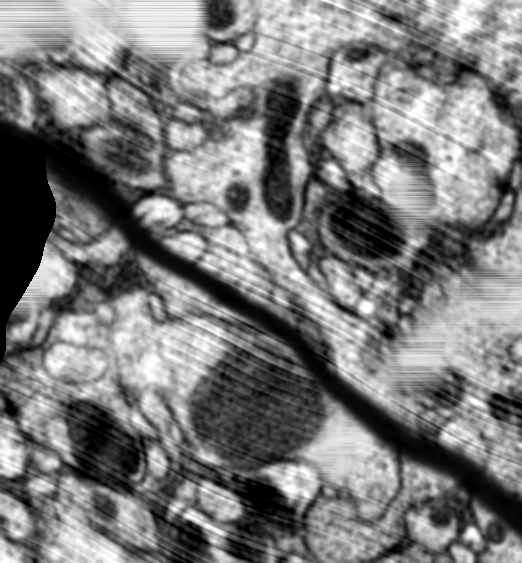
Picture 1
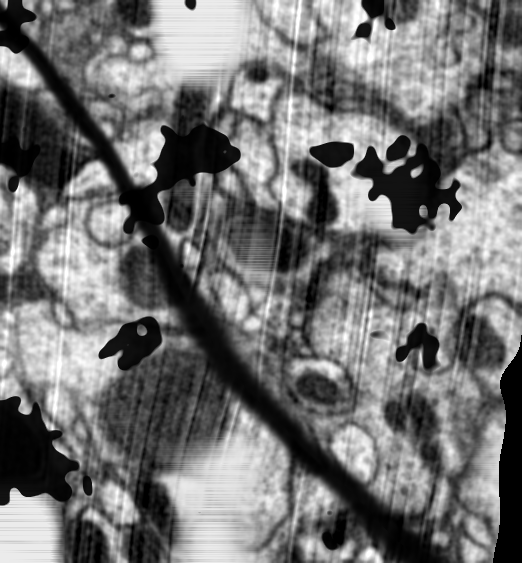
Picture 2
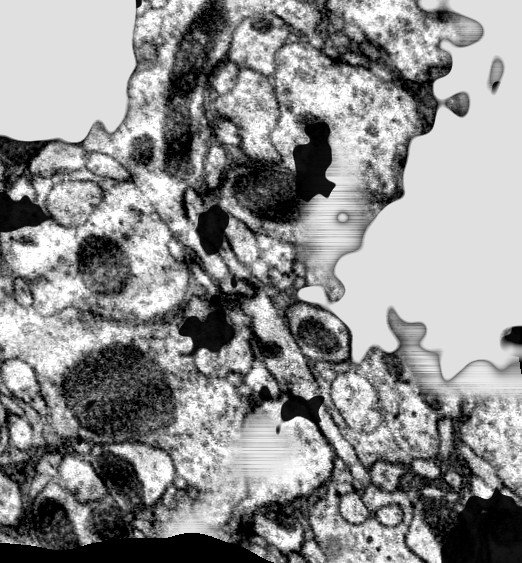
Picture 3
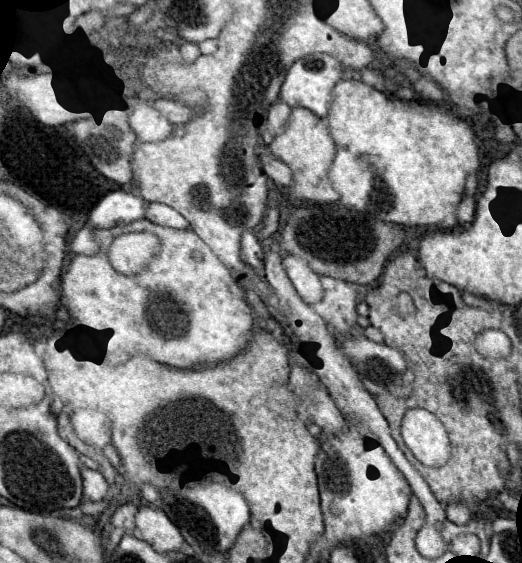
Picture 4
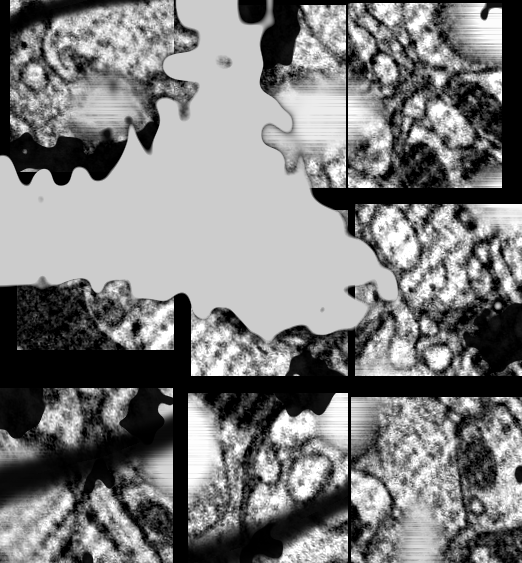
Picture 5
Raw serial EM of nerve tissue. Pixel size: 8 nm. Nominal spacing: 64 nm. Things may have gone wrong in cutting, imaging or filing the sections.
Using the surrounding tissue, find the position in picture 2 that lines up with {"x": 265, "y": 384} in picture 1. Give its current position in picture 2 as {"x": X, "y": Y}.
{"x": 176, "y": 386}

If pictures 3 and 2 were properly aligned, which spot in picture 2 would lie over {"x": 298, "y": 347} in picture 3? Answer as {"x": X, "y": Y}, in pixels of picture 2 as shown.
{"x": 294, "y": 400}

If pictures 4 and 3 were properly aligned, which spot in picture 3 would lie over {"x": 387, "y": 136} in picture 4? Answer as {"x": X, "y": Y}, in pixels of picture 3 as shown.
{"x": 332, "y": 99}

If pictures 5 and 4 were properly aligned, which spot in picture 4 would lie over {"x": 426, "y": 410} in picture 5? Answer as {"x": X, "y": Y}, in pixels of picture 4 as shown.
{"x": 283, "y": 420}

